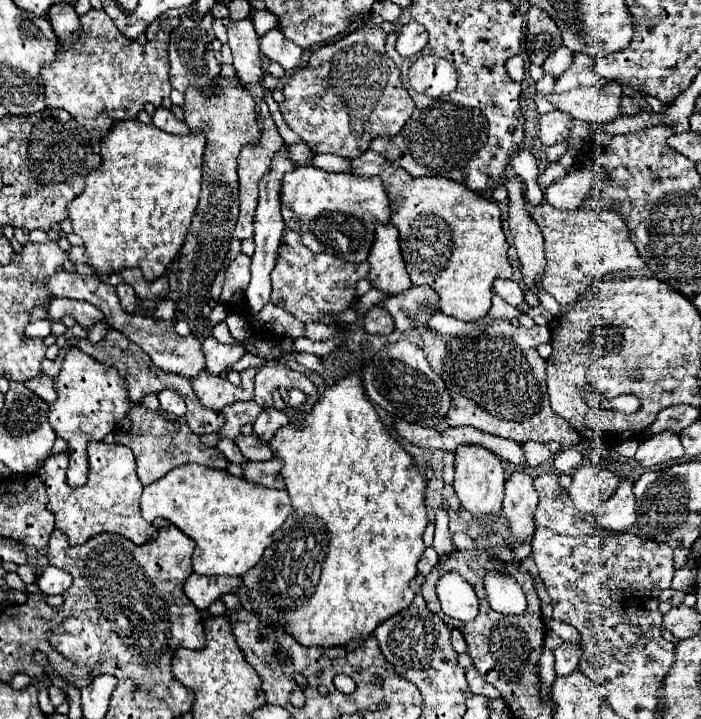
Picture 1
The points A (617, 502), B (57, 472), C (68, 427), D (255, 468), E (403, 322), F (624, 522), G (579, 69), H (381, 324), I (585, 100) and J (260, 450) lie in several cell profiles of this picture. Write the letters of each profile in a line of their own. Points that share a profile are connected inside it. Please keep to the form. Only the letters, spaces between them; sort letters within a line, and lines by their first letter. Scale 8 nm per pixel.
A F
B
C
D
E
G
H
I
J

